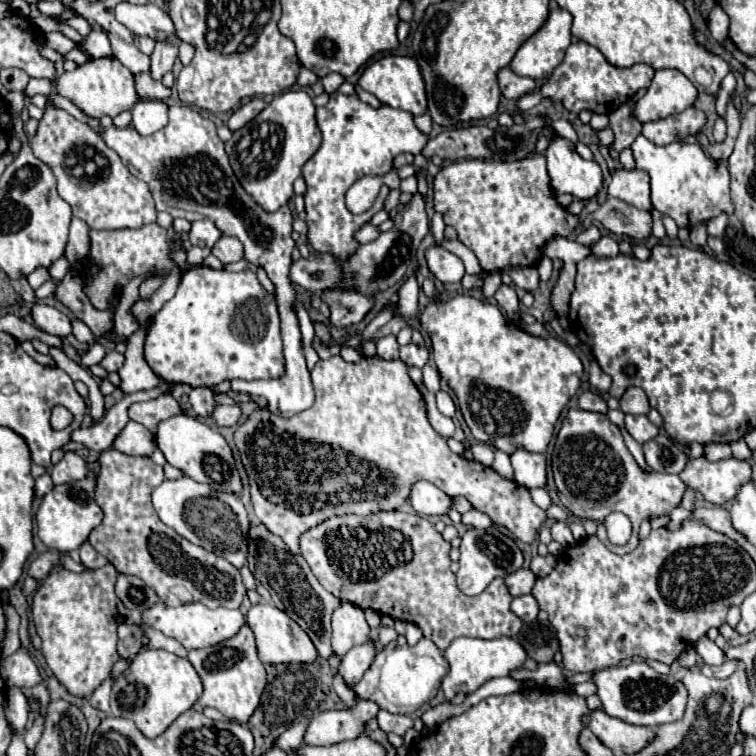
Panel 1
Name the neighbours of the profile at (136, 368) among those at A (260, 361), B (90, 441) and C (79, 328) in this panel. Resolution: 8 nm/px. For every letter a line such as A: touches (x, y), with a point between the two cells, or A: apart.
A: touches (144, 356)
B: touches (143, 389)
C: apart

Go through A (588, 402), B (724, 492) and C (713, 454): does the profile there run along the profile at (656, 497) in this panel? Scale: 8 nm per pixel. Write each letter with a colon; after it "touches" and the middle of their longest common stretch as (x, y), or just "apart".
A: touches (589, 410)
B: touches (682, 481)
C: apart

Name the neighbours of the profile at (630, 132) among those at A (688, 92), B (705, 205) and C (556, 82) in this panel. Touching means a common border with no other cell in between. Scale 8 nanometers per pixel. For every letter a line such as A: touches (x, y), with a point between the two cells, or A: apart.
A: touches (635, 113)
B: touches (634, 140)
C: touches (621, 104)

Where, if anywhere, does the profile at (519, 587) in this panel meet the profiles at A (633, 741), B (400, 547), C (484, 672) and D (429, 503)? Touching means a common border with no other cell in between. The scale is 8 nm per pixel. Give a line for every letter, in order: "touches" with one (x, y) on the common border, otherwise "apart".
A: apart
B: touches (507, 588)
C: apart
D: apart

